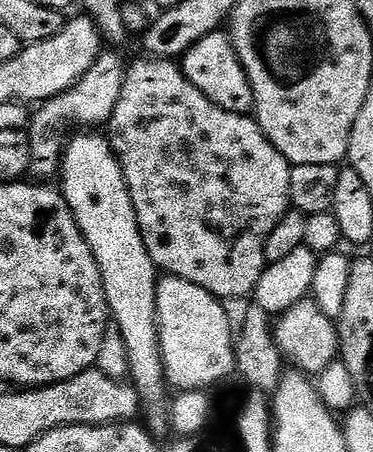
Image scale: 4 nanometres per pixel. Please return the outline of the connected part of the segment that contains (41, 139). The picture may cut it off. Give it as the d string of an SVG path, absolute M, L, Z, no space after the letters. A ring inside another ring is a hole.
M114 48L103 49L102 53L98 55L96 64L92 64L92 68L88 68L88 72L75 86L68 88L68 92L41 103L33 111L28 133L32 144L30 168L35 179L50 180L53 174L55 177L59 173L64 139L67 135L79 128L98 128L101 122L102 125L109 123L116 104L120 100L120 92L126 79L127 63L122 62L118 53L119 51Z

